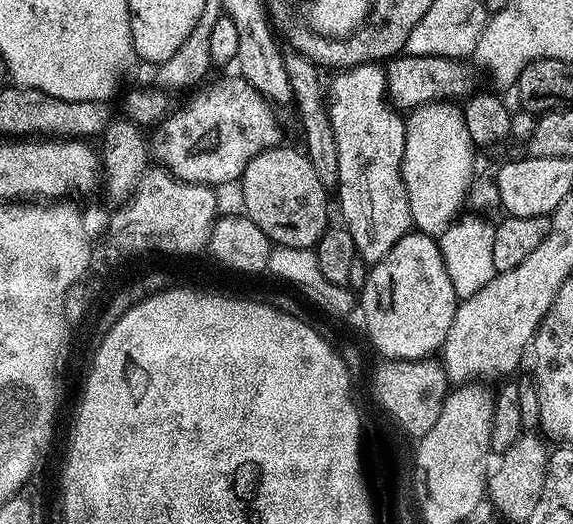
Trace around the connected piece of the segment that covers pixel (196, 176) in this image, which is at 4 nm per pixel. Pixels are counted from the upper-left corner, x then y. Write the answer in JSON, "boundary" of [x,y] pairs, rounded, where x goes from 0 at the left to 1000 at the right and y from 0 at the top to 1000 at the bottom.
{"boundary":[[[415,145],[382,149],[377,156],[366,156],[342,170],[321,202],[309,204],[305,212],[300,208],[269,242],[271,258],[262,258],[260,286],[269,307],[272,302],[277,307],[272,311],[283,323],[302,338],[314,340],[318,347],[340,347],[346,355],[384,359],[382,355],[393,353],[394,347],[415,349],[442,298],[489,277],[496,263],[487,250],[487,225],[480,219],[482,204],[442,160]]]}

